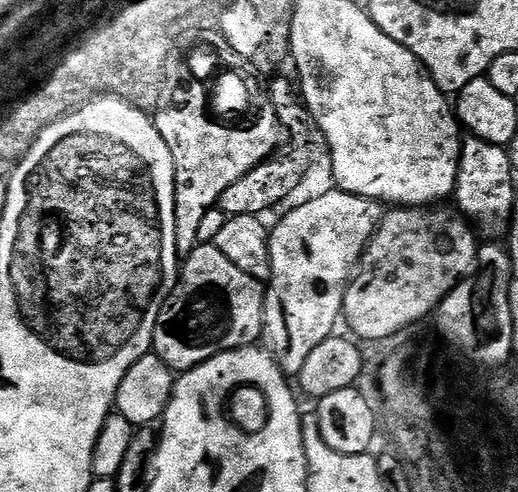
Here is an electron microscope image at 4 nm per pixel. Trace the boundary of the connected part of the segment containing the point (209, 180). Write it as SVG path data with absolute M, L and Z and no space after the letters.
M184 108L184 112L180 112L180 120L176 120L176 116L168 116L168 120L164 120L164 116L154 116L154 119L158 134L162 134L174 158L176 251L179 255L188 256L199 243L198 228L210 202L219 201L231 184L247 174L244 168L240 168L240 160L244 160L240 152L244 152L244 148L252 148L252 168L257 168L273 155L268 148L268 128L272 128L278 120L275 115L268 114L268 123L255 121L260 128L254 122L246 128L231 128L226 124L228 122L221 122L208 112L200 116L196 108L192 108L192 112Z

